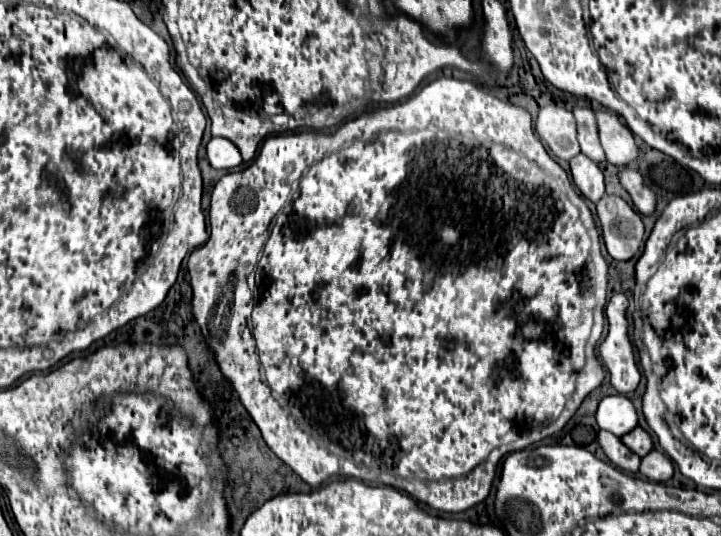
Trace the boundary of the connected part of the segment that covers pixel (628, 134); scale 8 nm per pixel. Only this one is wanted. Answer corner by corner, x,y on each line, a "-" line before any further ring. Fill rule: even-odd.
600,109
594,111
598,119
598,129
600,129
600,141
606,151
608,163
616,167
628,167
630,163
636,161
638,157
638,147
634,143
632,131
620,121
618,115

